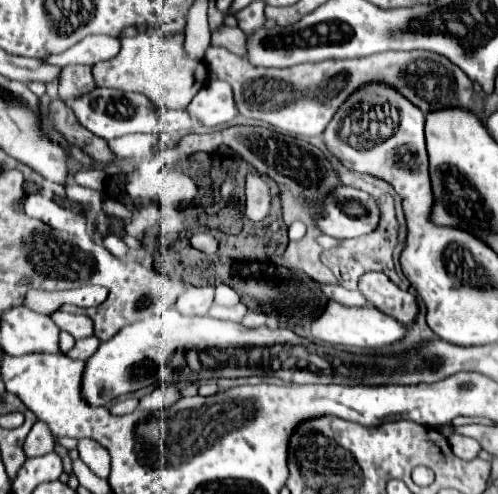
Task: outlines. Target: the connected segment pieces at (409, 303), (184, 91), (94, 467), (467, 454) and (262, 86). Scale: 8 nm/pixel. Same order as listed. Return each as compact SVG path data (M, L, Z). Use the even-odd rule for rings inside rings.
M367 272L359 278L359 292L365 300L379 308L383 314L399 320L401 324L411 324L417 316L417 300L413 294L399 290L385 274Z
M145 28L145 30L139 30L139 34L135 34L133 38L121 38L119 54L107 62L97 62L93 66L93 80L99 88L119 88L121 92L139 92L147 96L157 108L183 110L191 102L191 98L199 92L199 86L195 86L193 66L197 66L197 60L191 60L183 52L183 32L163 34L163 30L159 28Z
M83 438L78 441L77 452L79 458L89 466L89 470L99 476L99 478L107 478L109 476L109 452L105 452L105 448L92 439Z
M452 434L448 441L455 456L459 456L459 458L463 458L463 460L473 460L473 458L477 458L477 454L479 454L479 450L481 450L479 442L475 442L473 438L462 439L462 436Z
M209 46L205 60L219 80L231 84L235 106L241 116L263 120L279 130L295 132L299 136L319 136L347 96L367 82L385 82L397 88L423 112L447 106L469 108L473 98L473 82L467 74L447 58L427 50L381 52L357 60L325 60L291 68L259 68L247 64L247 60L225 48Z

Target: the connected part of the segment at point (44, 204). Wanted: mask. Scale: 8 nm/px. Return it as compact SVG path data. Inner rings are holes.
M29 194L25 200L25 214L37 220L43 220L51 228L67 230L67 232L85 232L87 230L87 216L75 214L67 208L61 208L53 200L45 198L43 194Z

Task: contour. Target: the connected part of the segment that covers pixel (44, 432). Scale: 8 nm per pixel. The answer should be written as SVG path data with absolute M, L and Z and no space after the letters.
M37 422L37 424L31 428L31 432L29 432L29 436L27 436L25 444L23 444L25 456L27 456L27 458L45 456L45 454L53 452L53 448L55 448L55 442L53 442L51 430L47 428L47 424Z

